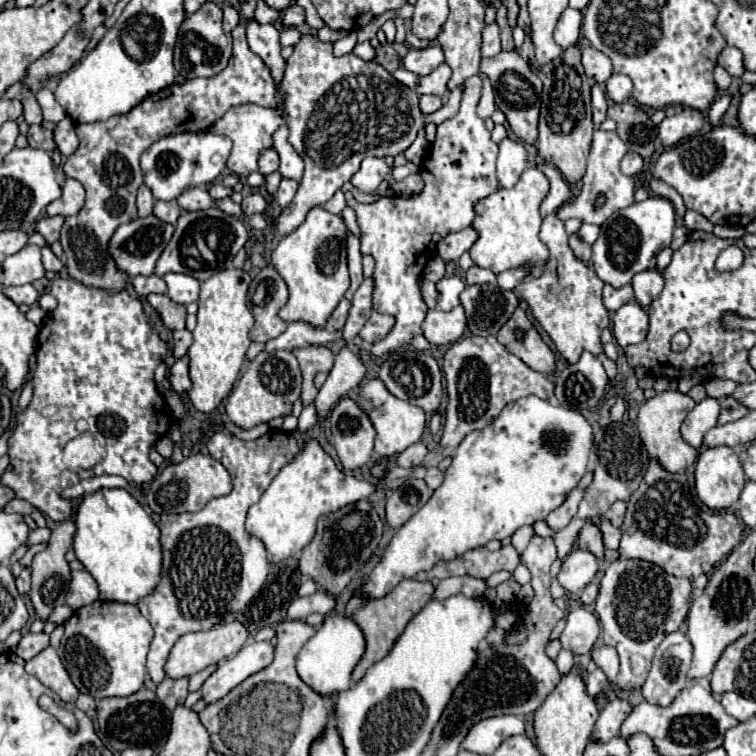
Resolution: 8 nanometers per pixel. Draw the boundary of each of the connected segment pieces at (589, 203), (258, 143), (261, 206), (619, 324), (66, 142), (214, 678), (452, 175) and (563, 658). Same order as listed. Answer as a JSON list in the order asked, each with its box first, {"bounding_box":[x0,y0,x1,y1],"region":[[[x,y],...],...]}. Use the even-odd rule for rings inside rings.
[{"bounding_box":[559,130,635,224],"region":[[[595,130],[593,134],[593,146],[591,146],[591,154],[589,154],[589,162],[587,162],[587,172],[583,176],[583,188],[575,200],[575,204],[571,206],[565,206],[561,212],[559,212],[559,218],[563,220],[569,220],[569,218],[579,218],[583,222],[589,222],[589,224],[603,224],[611,214],[615,214],[617,210],[621,208],[627,208],[633,204],[633,192],[635,192],[635,182],[633,178],[625,176],[621,170],[619,170],[619,162],[621,158],[627,154],[627,144],[617,136],[617,132],[603,132],[603,130]],[[599,194],[605,194],[607,196],[607,202],[595,210],[593,204],[595,204],[595,198]]]},{"bounding_box":[209,34,425,236],"region":[[[303,34],[295,44],[283,80],[279,82],[279,94],[283,96],[281,106],[233,106],[209,130],[233,140],[227,168],[239,176],[248,176],[258,170],[261,152],[273,148],[273,134],[287,124],[287,140],[305,160],[305,176],[291,206],[277,216],[277,230],[281,236],[301,226],[311,208],[323,206],[349,182],[363,158],[387,158],[405,152],[425,124],[415,90],[397,82],[393,74],[377,62],[365,62],[355,54],[337,58],[333,54],[333,44],[321,42],[313,34]]]},{"bounding_box":[241,192,265,218],"region":[[[249,192],[245,194],[243,198],[243,204],[241,204],[241,212],[249,218],[253,214],[263,214],[265,212],[265,198],[259,194],[259,192]]]},{"bounding_box":[611,302,647,348],"region":[[[627,302],[613,314],[611,332],[621,348],[639,344],[647,334],[647,312],[637,302]]]},{"bounding_box":[53,118,79,156],"region":[[[63,118],[57,124],[57,128],[53,130],[53,138],[63,156],[71,156],[79,146],[79,140],[75,134],[75,122],[71,122],[71,118]]]},{"bounding_box":[201,642,273,704],"region":[[[249,642],[233,658],[221,662],[217,670],[203,682],[201,694],[205,704],[221,700],[229,690],[241,684],[251,674],[263,670],[273,662],[271,642]]]},{"bounding_box":[347,76,499,358],"region":[[[471,76],[463,82],[463,86],[465,90],[459,114],[437,128],[439,134],[435,148],[429,152],[425,160],[427,164],[421,170],[425,180],[421,194],[411,198],[389,196],[373,204],[361,204],[351,194],[347,196],[347,206],[355,210],[361,230],[361,254],[369,254],[375,260],[373,308],[381,314],[393,314],[397,318],[393,330],[381,342],[373,344],[371,352],[379,358],[407,344],[411,336],[421,334],[427,304],[423,302],[419,290],[419,278],[427,262],[435,256],[439,238],[471,226],[475,218],[475,202],[499,190],[495,176],[497,144],[491,140],[485,122],[475,112],[481,94],[481,80],[479,76]]]},{"bounding_box":[555,648,575,676],"region":[[[562,648],[555,659],[555,664],[559,668],[559,674],[567,676],[569,670],[575,666],[574,655],[571,651]]]}]

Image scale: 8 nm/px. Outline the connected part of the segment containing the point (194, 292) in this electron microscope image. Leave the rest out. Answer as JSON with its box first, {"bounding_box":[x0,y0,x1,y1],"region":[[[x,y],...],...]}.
{"bounding_box":[163,274,199,304],"region":[[[165,274],[163,280],[167,282],[167,296],[175,304],[191,304],[199,298],[199,282],[187,274]]]}

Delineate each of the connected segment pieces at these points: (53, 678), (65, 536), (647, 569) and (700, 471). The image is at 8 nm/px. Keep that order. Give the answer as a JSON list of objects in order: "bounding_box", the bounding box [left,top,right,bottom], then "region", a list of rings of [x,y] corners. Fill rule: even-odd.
[{"bounding_box":[25,646,79,704],"region":[[[47,646],[43,652],[39,652],[35,658],[31,658],[25,664],[25,670],[39,678],[47,688],[51,688],[63,702],[75,704],[79,690],[75,690],[63,662],[59,662],[59,656],[53,646]]]},{"bounding_box":[31,520,75,620],"region":[[[65,520],[53,526],[51,530],[51,538],[47,540],[47,546],[43,552],[39,552],[33,558],[33,566],[31,566],[31,602],[35,606],[35,612],[39,618],[47,620],[47,616],[51,614],[51,610],[59,604],[65,604],[65,594],[69,590],[69,582],[71,582],[71,568],[69,562],[65,560],[65,554],[71,550],[73,544],[73,534],[75,534],[75,524],[73,520]]]},{"bounding_box":[595,560,691,688],"region":[[[615,560],[601,578],[599,596],[595,600],[595,614],[601,622],[601,638],[613,646],[621,658],[621,672],[617,688],[641,688],[649,670],[655,648],[661,640],[679,630],[691,606],[691,580],[669,576],[659,566],[639,560]]]},{"bounding_box":[695,446,743,510],"region":[[[729,446],[707,448],[699,454],[695,466],[695,490],[705,506],[711,510],[737,506],[743,486],[743,468]]]}]

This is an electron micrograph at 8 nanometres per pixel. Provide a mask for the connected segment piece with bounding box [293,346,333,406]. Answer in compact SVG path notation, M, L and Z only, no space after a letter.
M309 346L303 350L293 350L293 354L299 360L299 366L303 372L301 402L303 402L303 406L307 406L317 396L317 388L313 386L313 378L317 372L329 372L331 370L333 352L327 346Z

